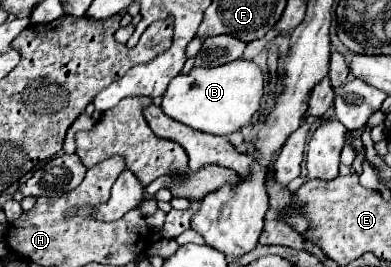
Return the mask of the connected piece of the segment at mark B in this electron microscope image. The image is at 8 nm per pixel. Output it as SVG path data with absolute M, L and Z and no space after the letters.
M231 61L231 65L219 65L219 67L193 67L189 73L179 73L177 77L173 77L173 81L169 83L163 101L161 101L161 109L165 115L169 115L171 119L189 125L193 129L211 133L211 135L231 135L235 131L239 131L243 125L247 125L253 117L253 113L259 109L259 101L263 97L263 73L261 69L253 63L253 61Z

